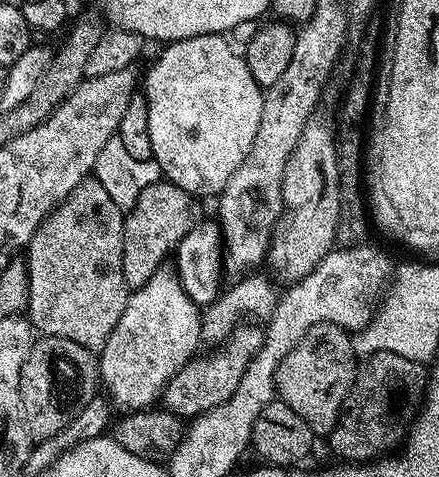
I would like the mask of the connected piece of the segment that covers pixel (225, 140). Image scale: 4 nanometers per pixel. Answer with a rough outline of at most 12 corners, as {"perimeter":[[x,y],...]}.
{"perimeter":[[215,33],[142,77],[152,156],[196,199],[246,159],[265,90]]}

